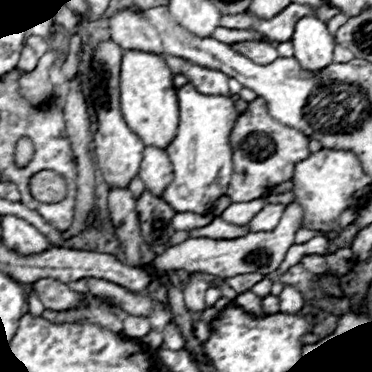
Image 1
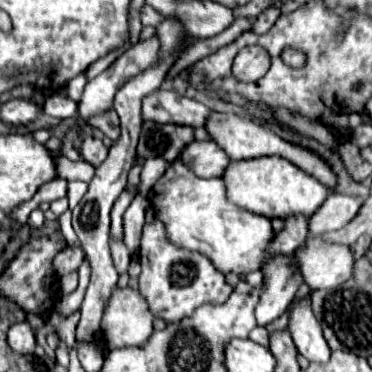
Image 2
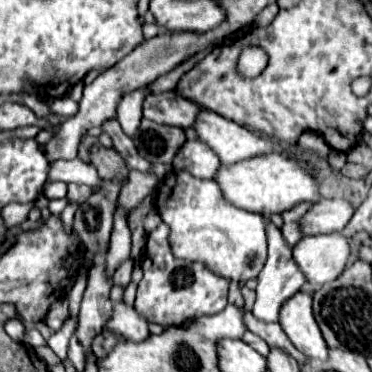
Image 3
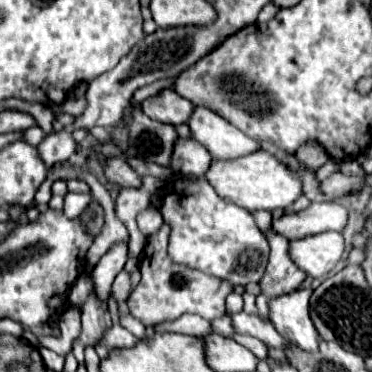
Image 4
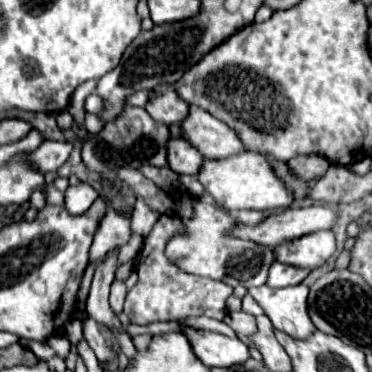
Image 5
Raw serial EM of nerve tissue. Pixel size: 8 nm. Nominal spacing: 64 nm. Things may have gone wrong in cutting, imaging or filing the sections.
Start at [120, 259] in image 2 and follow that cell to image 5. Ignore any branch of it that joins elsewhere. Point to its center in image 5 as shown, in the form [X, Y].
[118, 292]

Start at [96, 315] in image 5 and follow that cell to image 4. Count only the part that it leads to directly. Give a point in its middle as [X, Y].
[104, 275]

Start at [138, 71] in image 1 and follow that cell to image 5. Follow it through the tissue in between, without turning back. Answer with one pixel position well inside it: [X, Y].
[246, 182]

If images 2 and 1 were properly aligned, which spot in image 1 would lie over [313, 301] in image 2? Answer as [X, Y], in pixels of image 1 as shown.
[231, 18]

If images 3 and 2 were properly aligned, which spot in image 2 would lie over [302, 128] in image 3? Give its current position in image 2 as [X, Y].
[304, 127]

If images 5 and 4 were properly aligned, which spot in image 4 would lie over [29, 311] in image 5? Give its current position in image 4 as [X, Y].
[29, 304]

